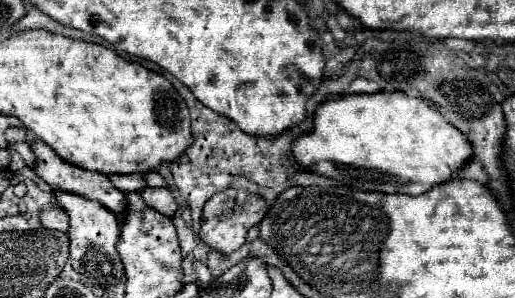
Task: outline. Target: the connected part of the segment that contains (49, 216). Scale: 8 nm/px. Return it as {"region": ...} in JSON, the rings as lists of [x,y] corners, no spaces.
{"region":[[[52,204],[46,206],[46,210],[40,214],[40,220],[42,220],[42,226],[46,228],[60,230],[60,232],[68,230],[68,214],[60,208],[54,208]]]}

